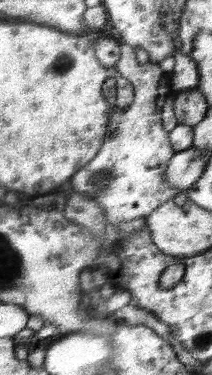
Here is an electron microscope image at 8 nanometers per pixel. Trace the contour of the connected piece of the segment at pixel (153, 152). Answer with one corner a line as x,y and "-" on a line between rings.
122,42
122,48
123,54
116,67
136,86
136,100
133,101
131,108
117,113
117,118
113,118
113,122
109,125
104,148
100,150
95,160
85,166
85,170
80,170
80,173
76,175
77,178
72,179
75,192
84,193
89,199
99,202
104,214
108,217
107,222
113,225
117,222
152,217
161,206
188,192
172,186
168,179
169,164
178,152
173,145
170,132
165,130
165,124
163,124
163,106
159,106
161,86
165,86
165,102
167,102
167,98
171,96
171,90
174,90
171,88
174,78
171,78
170,72
163,70
160,63
149,60
145,64
140,64
134,46

